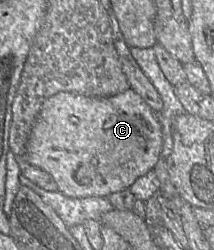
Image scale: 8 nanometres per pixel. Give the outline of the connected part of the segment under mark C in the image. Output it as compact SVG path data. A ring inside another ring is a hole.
M130 88L108 97L62 91L43 102L26 144L26 160L48 172L58 186L57 191L68 197L107 197L111 193L129 189L137 178L153 170L160 157L162 140L157 115Z

